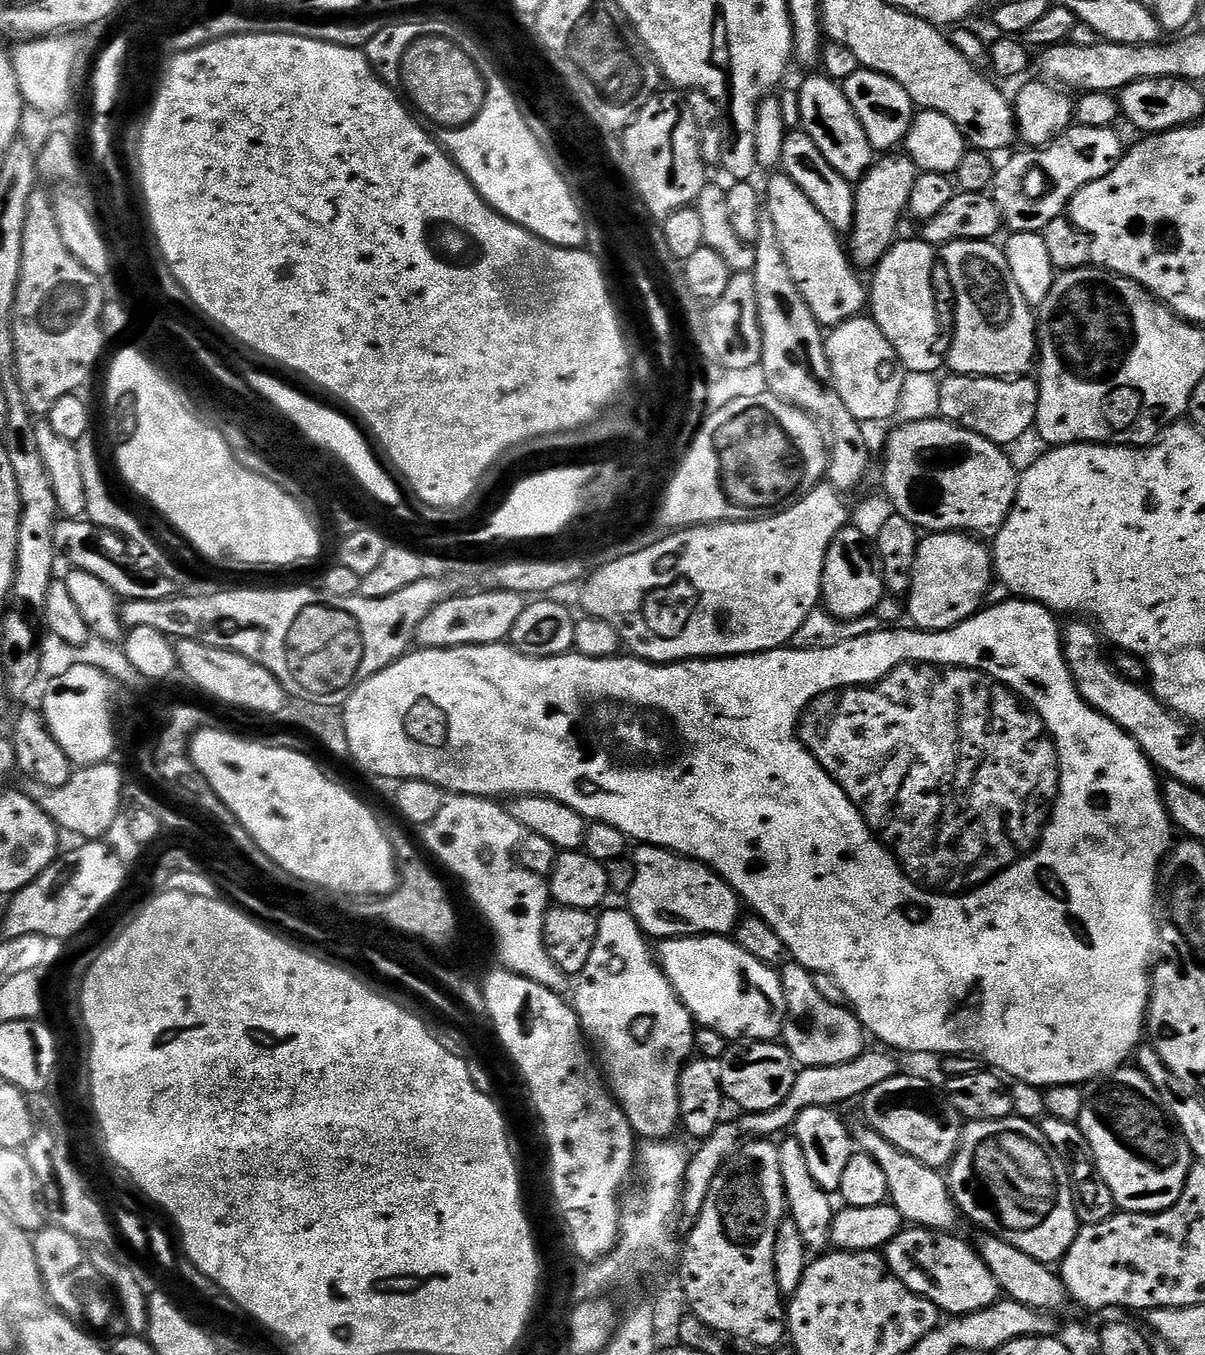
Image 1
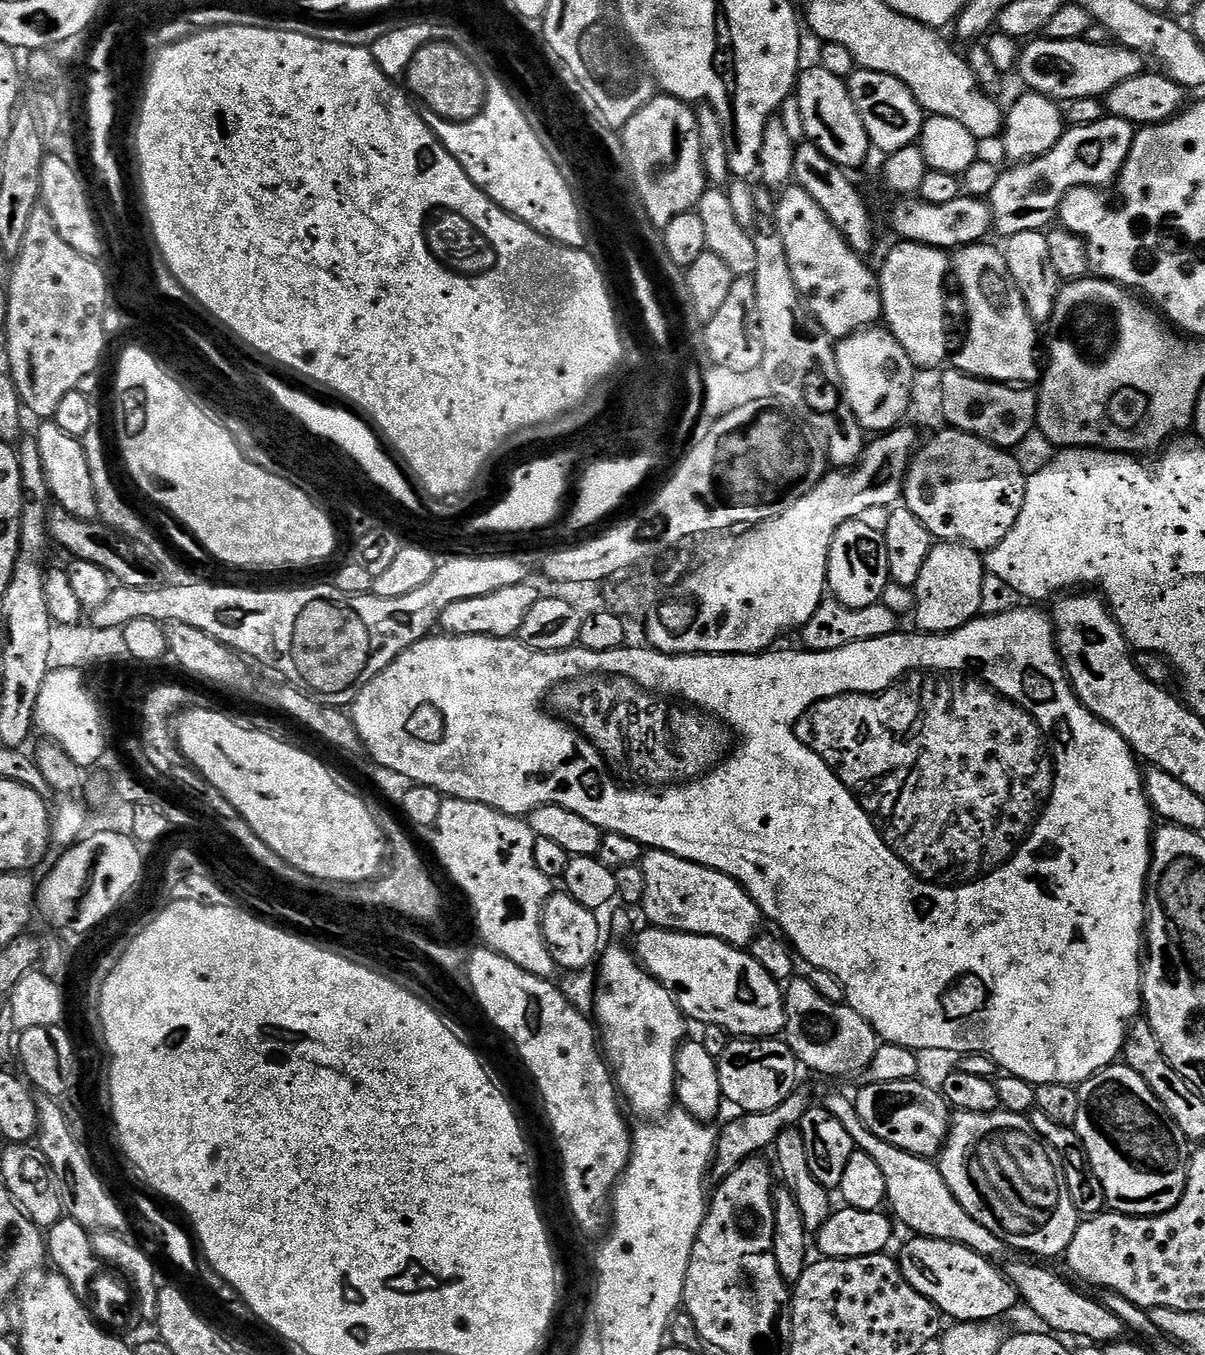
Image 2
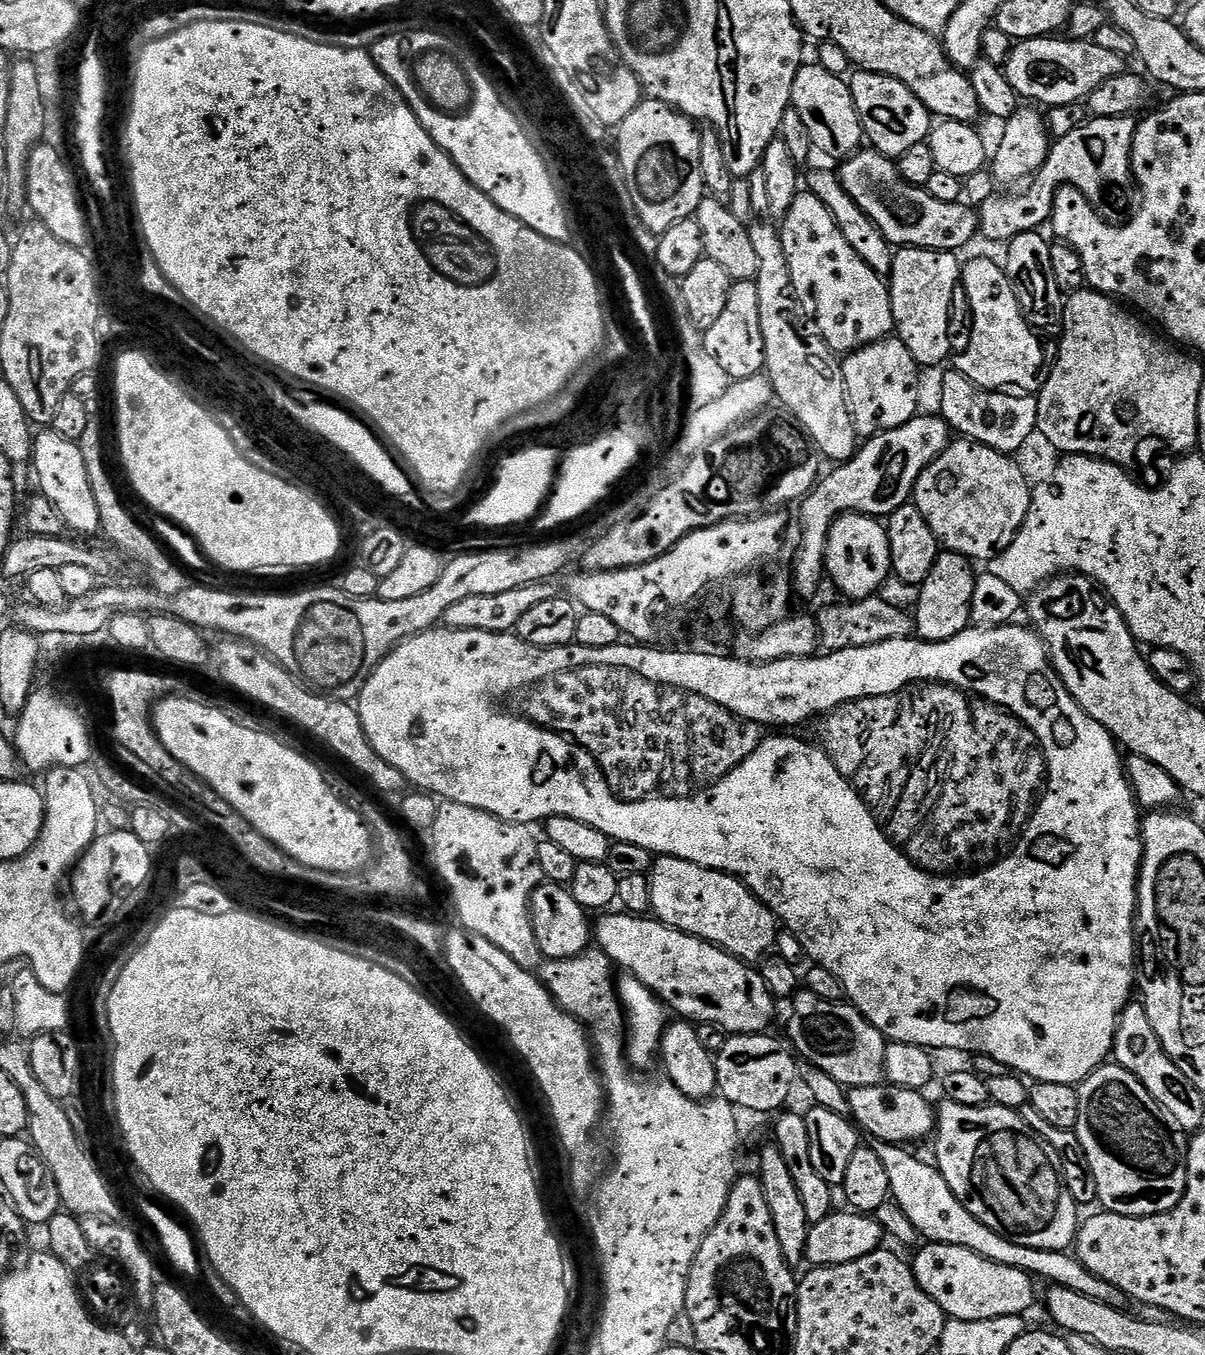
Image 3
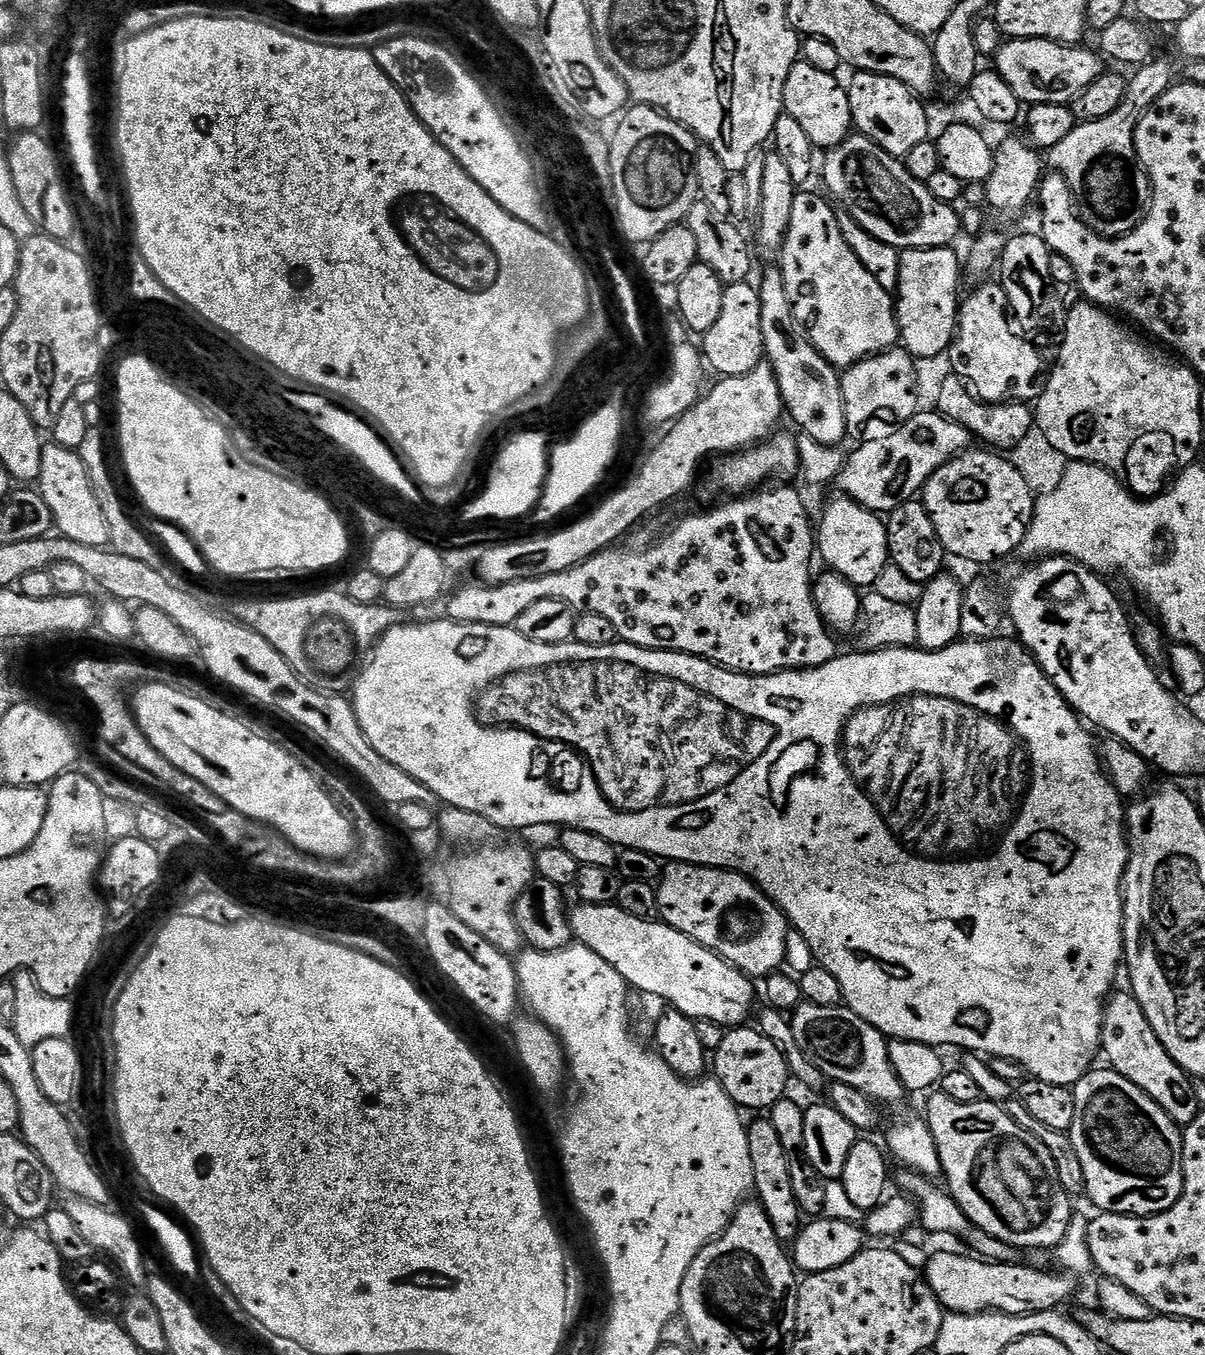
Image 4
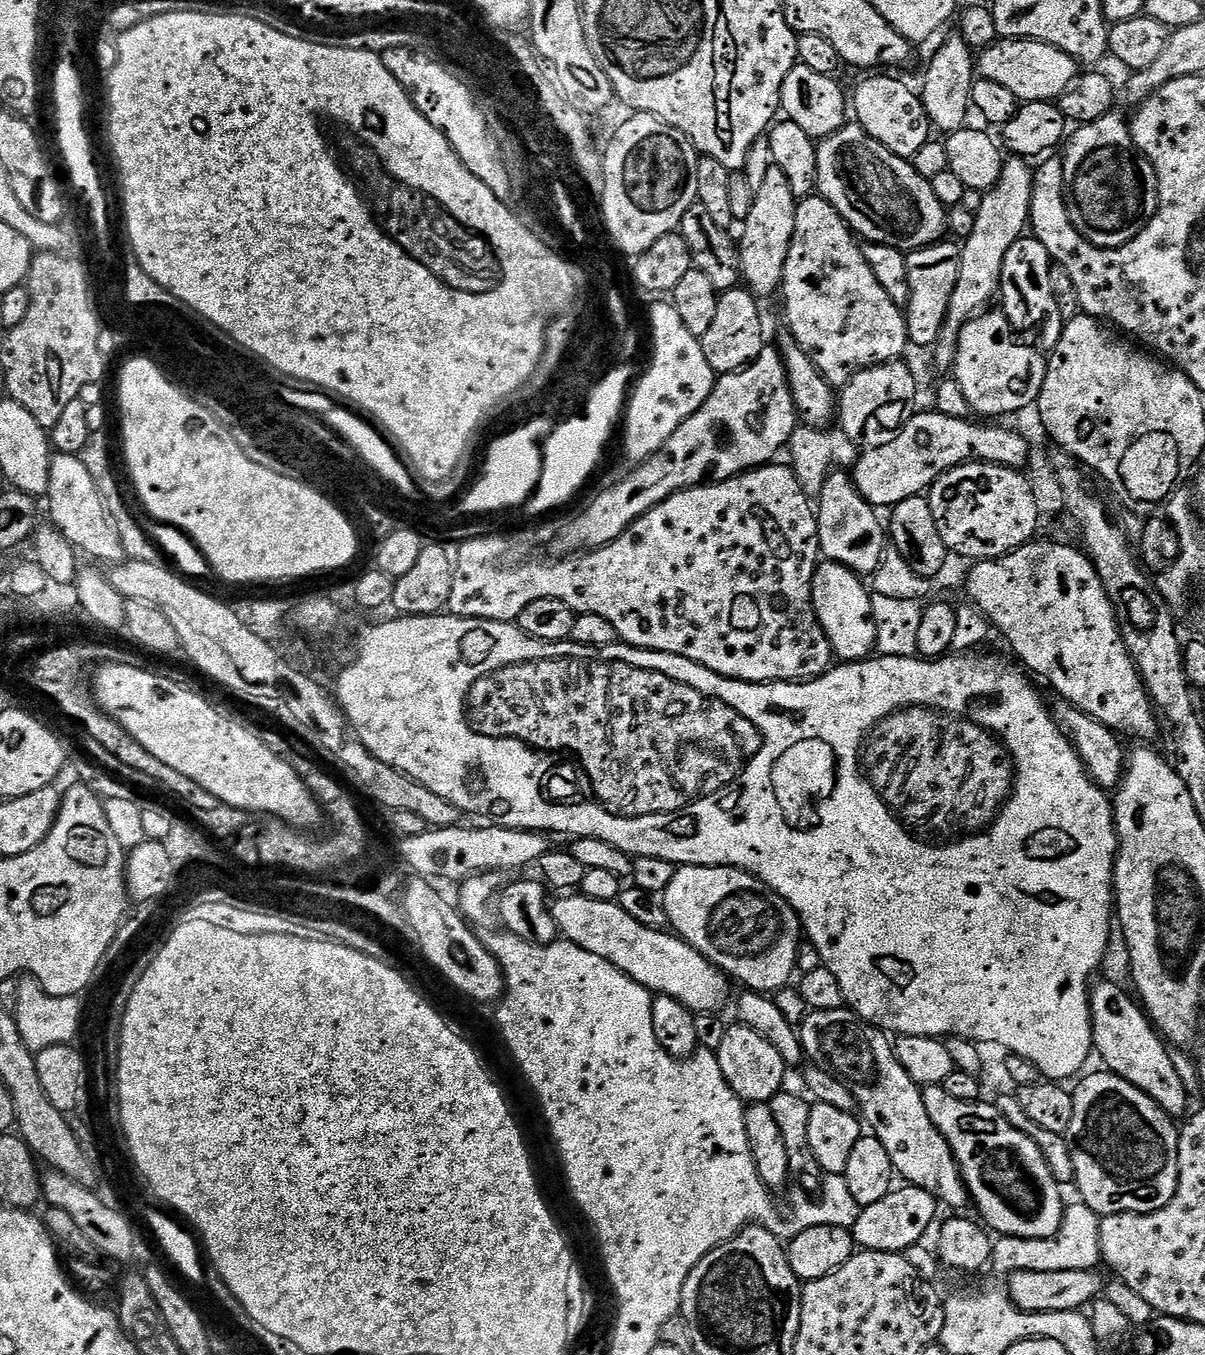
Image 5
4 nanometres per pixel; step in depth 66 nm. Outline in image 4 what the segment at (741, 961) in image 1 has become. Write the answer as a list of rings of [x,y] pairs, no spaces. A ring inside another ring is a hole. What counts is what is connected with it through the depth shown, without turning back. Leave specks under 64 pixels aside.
[[[577,903],[571,909],[572,934],[579,943],[584,944],[598,958],[606,958],[618,974],[628,984],[629,989],[645,992],[648,996],[657,996],[665,1000],[665,1005],[677,1008],[682,1014],[686,1014],[694,1021],[709,1020],[710,1023],[719,1024],[725,1030],[731,1030],[737,1026],[749,1023],[748,1015],[758,1000],[758,988],[754,985],[753,977],[739,972],[730,962],[726,962],[718,954],[711,952],[709,948],[703,948],[694,938],[674,930],[671,926],[659,919],[643,920],[634,918],[634,914],[626,914],[616,904],[593,904]]]

